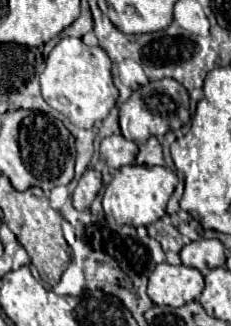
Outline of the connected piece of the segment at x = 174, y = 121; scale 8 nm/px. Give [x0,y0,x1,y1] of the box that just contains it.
[119,78,189,142]

